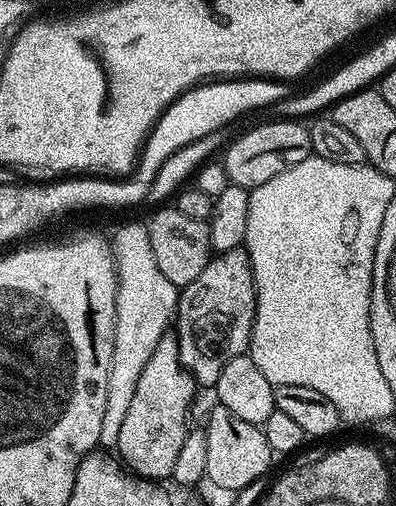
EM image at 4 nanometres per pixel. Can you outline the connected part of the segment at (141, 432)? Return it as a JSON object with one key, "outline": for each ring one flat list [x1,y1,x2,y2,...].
{"outline":[[165,336,158,344,158,348,154,348,154,356,150,356,146,368,142,368,142,377,138,379,138,388,134,388,130,408,124,417,122,429,118,432,118,444,114,447,119,461,140,478,171,479,174,464,178,461,178,452,182,452,182,444,190,429,188,409,191,408,196,393,198,393,196,381,192,379,192,374,182,364,175,337]]}

